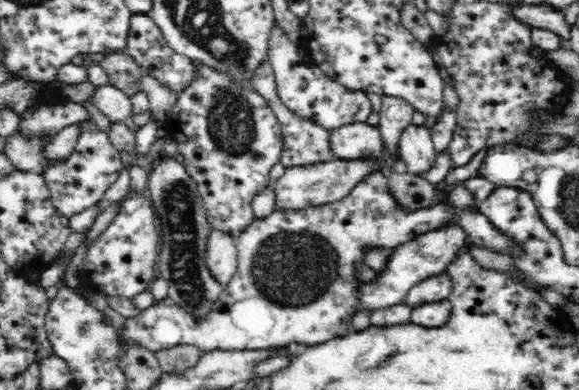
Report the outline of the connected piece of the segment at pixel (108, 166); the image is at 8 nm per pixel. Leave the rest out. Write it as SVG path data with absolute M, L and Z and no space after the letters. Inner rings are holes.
M82 114L77 116L80 133L74 151L68 158L53 159L42 174L50 191L52 203L57 211L67 218L94 207L103 199L107 189L117 181L122 170L120 152L110 141L109 135L99 129L89 116Z

